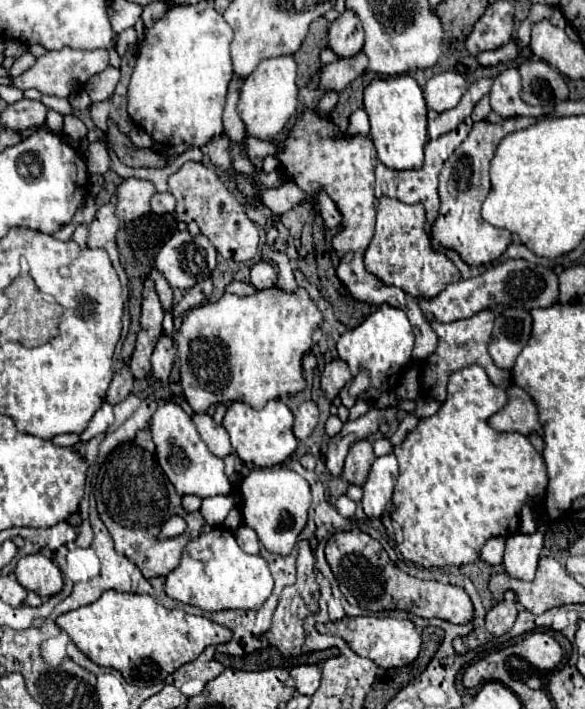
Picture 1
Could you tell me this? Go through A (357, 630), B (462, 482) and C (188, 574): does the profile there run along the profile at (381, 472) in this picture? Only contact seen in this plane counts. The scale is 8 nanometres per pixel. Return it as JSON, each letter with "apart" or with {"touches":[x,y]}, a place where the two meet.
{"A":"apart","B":{"touches":[396,480]},"C":"apart"}

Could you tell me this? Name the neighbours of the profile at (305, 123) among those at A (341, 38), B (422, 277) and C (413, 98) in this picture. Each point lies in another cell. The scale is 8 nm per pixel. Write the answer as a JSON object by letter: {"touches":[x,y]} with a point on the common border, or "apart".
{"A":"apart","B":{"touches":[371,273]},"C":{"touches":[373,145]}}

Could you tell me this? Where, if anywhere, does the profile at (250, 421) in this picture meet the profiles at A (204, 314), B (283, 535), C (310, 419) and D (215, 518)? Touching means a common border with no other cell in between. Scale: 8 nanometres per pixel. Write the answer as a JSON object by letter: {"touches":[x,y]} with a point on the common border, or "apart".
{"A":{"touches":[253,407]},"B":{"touches":[268,468]},"C":{"touches":[292,430]},"D":"apart"}

